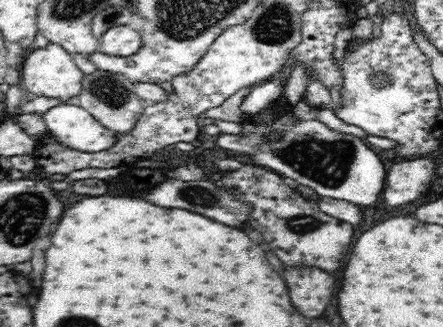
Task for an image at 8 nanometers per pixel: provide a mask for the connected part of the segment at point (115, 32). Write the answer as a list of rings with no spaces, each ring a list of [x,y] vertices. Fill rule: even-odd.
[[[116,25],[99,37],[97,45],[95,51],[126,58],[141,49],[142,37],[139,31],[128,25]]]

